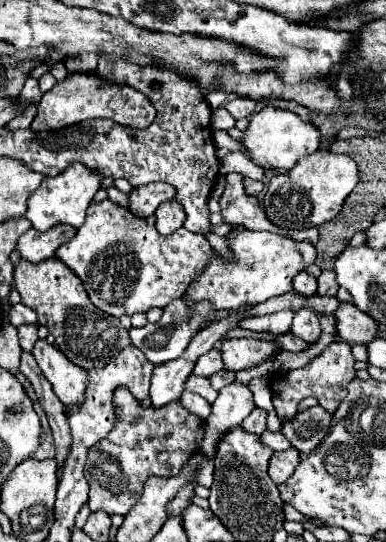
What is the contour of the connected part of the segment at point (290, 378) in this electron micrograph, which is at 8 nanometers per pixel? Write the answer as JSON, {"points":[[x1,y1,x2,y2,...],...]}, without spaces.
{"points":[[339,341,339,343,331,343,323,349,323,353,315,355,305,367,299,369,291,369,287,373,281,375,273,375,269,381,269,387,273,391,273,407,277,411,277,417,281,421,291,419,297,413,297,405,301,399,305,397,315,397,319,399,319,405,329,411,335,413,335,409,339,407,339,403,343,401,343,397,347,395,347,385,355,379,355,357,351,353,351,345]]}

